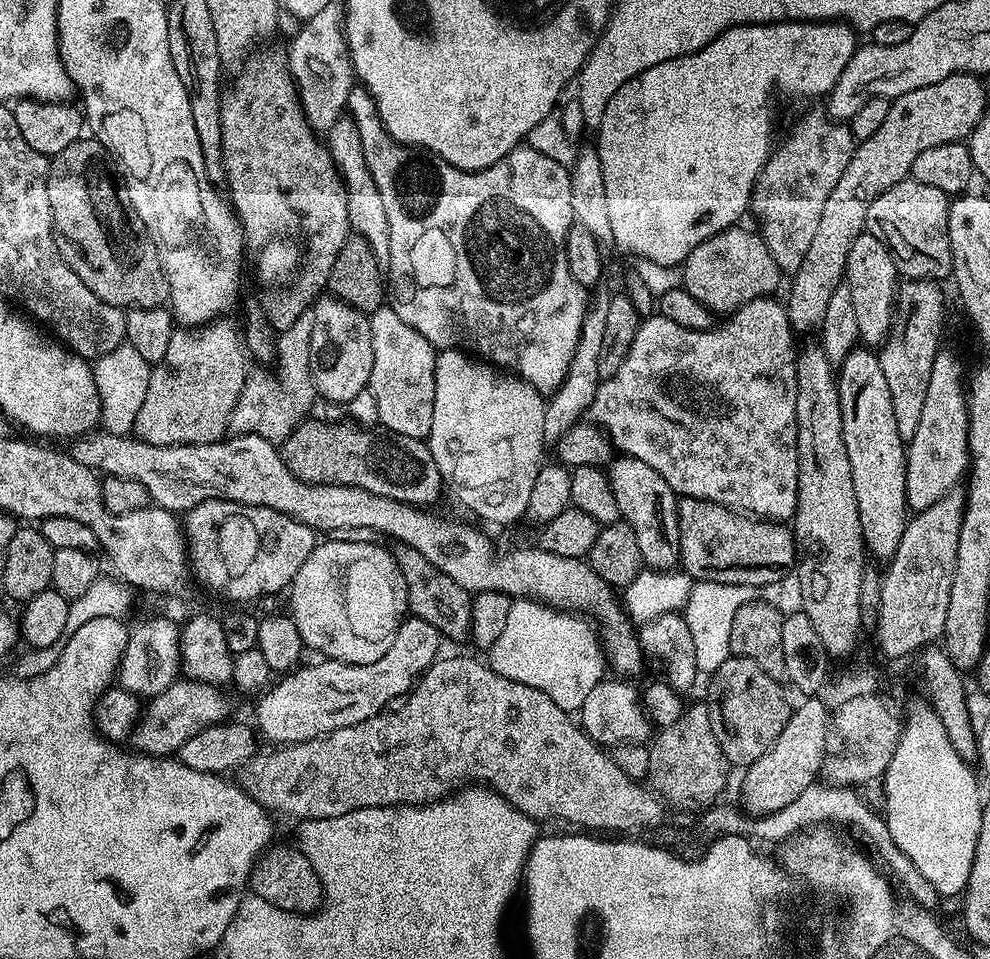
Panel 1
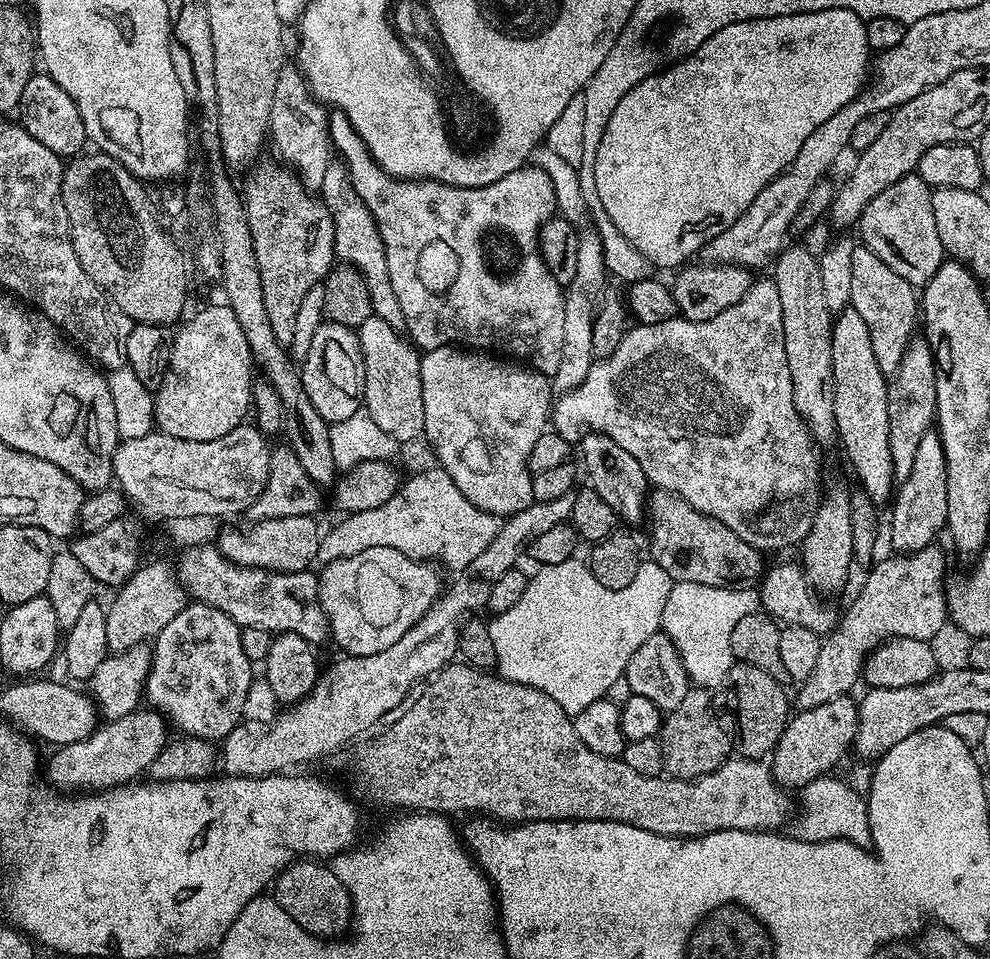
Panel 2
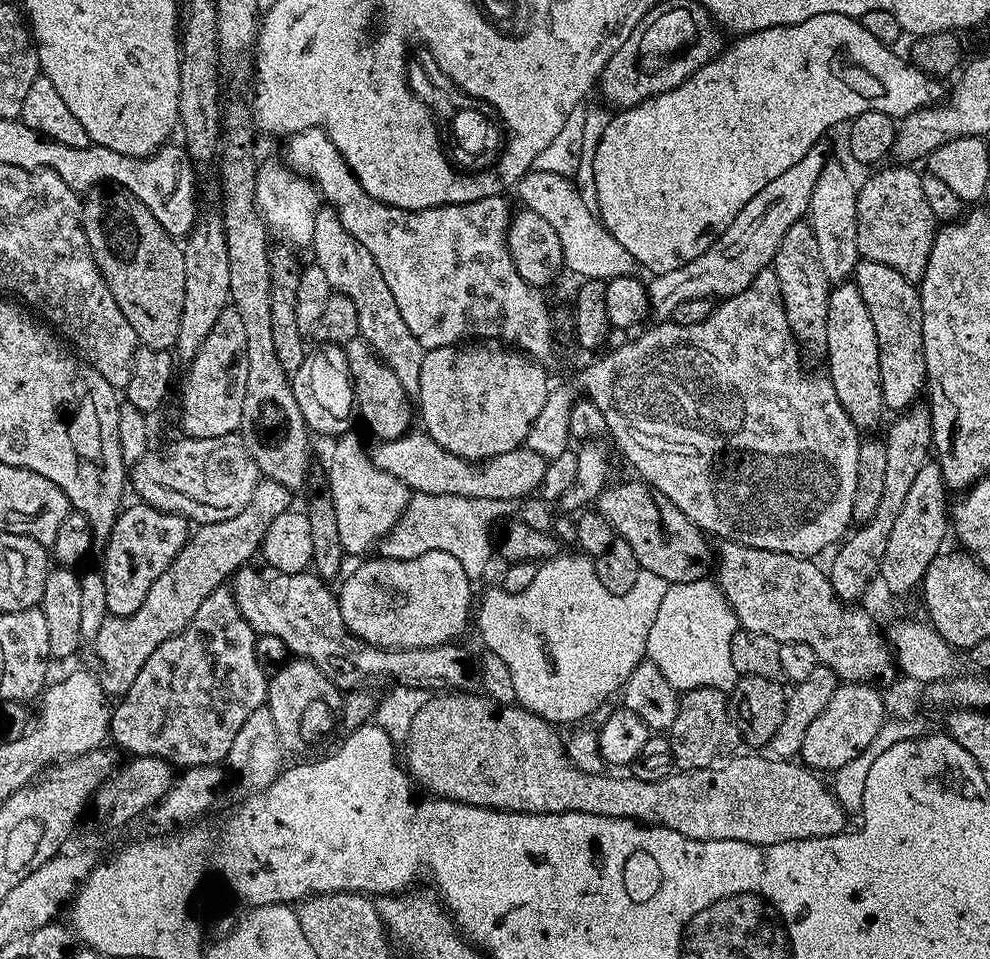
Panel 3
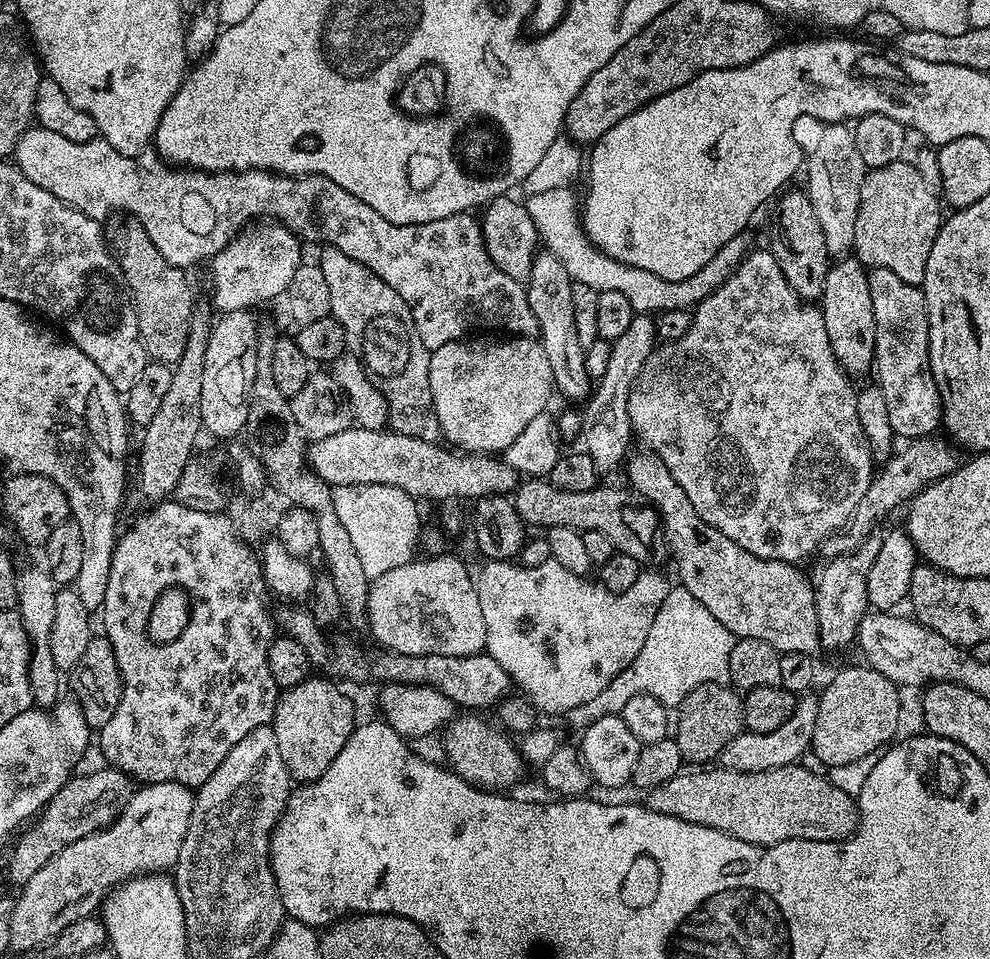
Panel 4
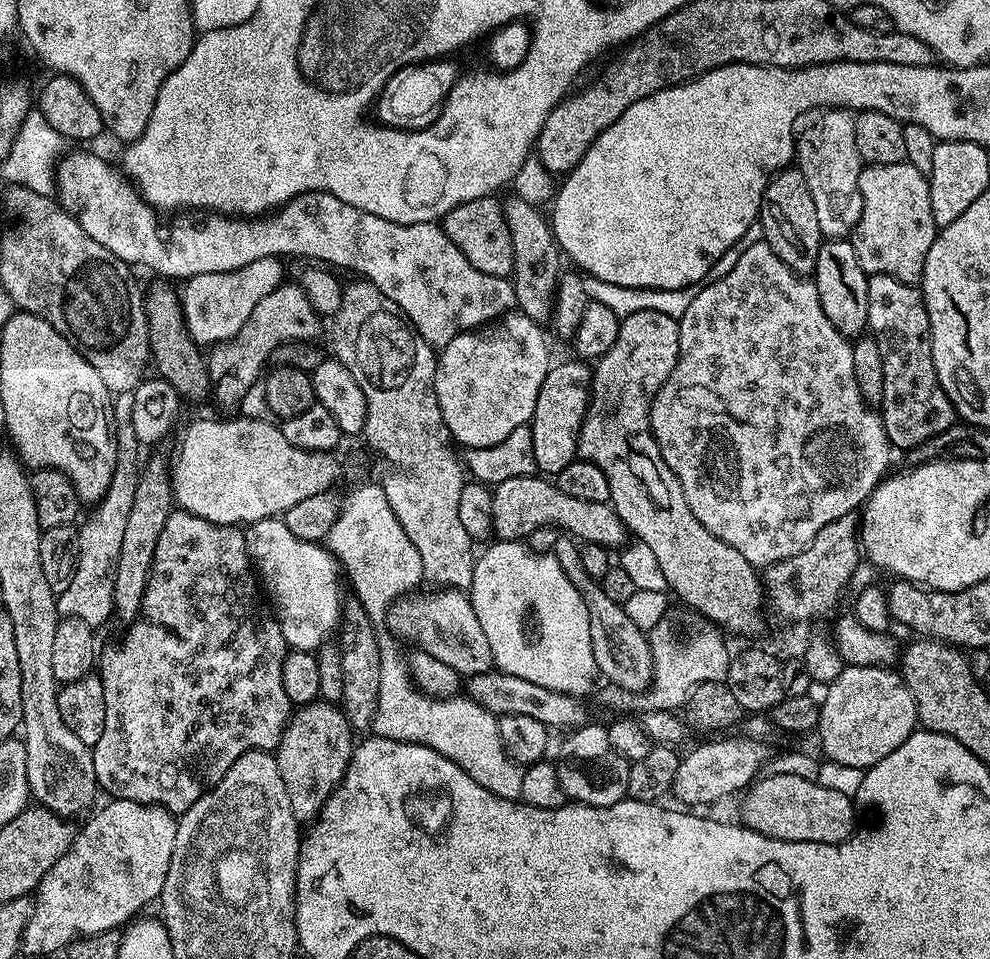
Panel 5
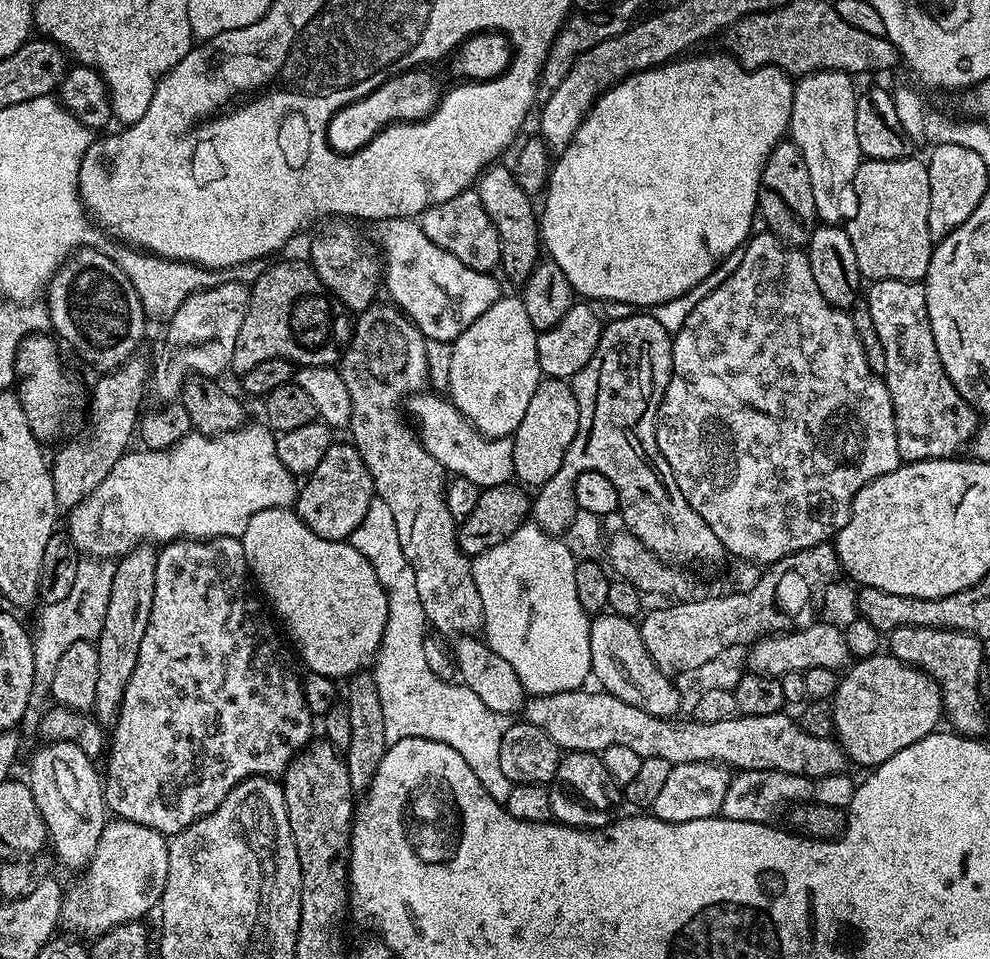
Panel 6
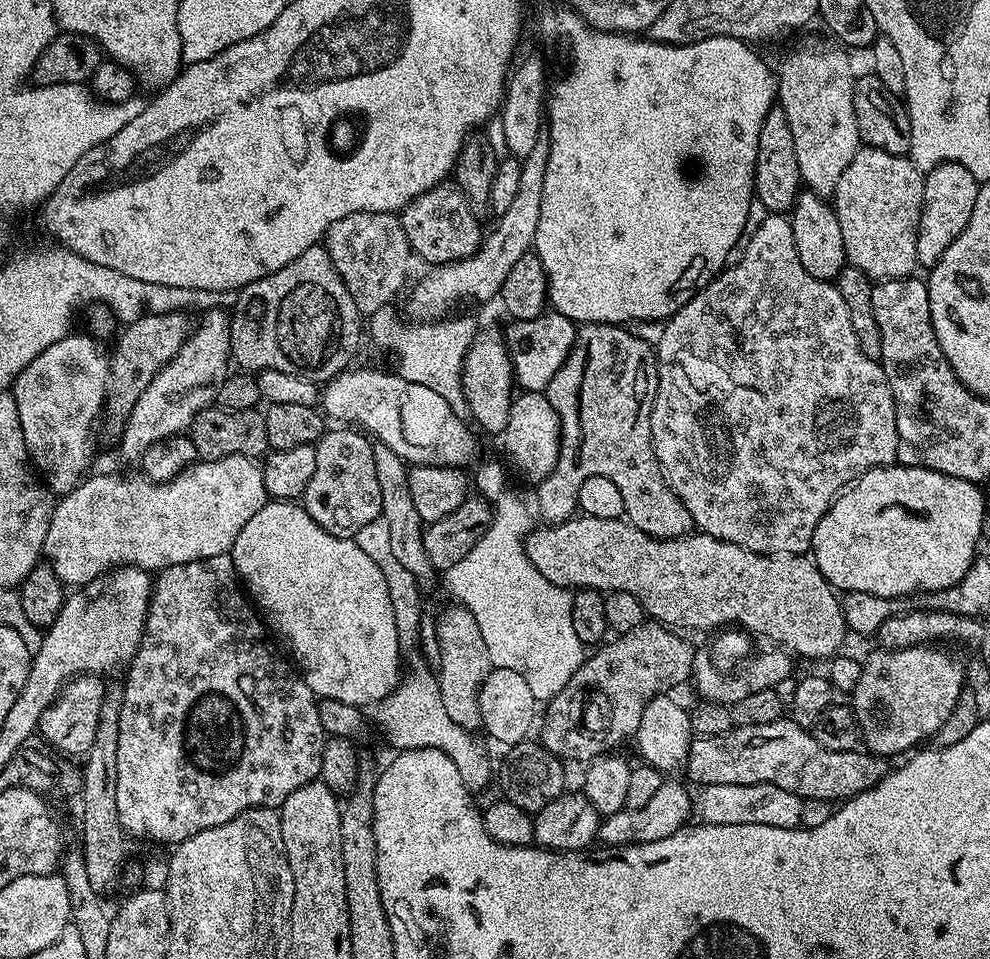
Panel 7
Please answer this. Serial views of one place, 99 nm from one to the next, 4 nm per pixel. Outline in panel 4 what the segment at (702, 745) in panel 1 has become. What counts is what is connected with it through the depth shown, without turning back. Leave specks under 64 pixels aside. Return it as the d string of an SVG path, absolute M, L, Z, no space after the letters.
M727 683L704 684L690 690L688 696L681 701L678 713L680 717L674 720L674 739L678 742L678 750L684 761L692 766L704 766L715 761L720 751L735 736L745 731L741 693Z

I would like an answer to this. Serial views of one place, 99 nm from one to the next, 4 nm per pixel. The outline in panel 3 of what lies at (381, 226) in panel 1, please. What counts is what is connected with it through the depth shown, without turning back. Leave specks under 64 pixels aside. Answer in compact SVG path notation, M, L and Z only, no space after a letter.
M331 206L321 207L314 222L314 238L310 252L316 255L314 264L322 268L333 293L350 298L358 309L358 326L360 336L372 347L372 351L383 360L394 374L398 374L398 382L408 393L420 391L419 378L422 374L422 358L426 349L410 334L410 326L402 319L402 310L398 310L398 302L394 302L394 294L382 278L382 270L378 270L378 262L374 262L374 254L362 246L362 242L354 239L342 226L338 214Z

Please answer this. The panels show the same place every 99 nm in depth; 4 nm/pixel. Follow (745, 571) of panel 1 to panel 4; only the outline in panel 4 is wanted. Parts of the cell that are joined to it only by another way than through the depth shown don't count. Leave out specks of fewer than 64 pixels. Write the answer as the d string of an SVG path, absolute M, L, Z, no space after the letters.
M528 478L515 489L514 503L517 514L525 525L537 524L540 530L570 527L581 534L586 532L606 534L616 552L633 556L641 565L648 566L651 565L648 564L651 560L658 559L666 552L660 516L655 508L647 503L632 504L633 497L625 492L619 492L616 488L597 486L573 494L571 490L558 490L553 484L548 483L547 479Z

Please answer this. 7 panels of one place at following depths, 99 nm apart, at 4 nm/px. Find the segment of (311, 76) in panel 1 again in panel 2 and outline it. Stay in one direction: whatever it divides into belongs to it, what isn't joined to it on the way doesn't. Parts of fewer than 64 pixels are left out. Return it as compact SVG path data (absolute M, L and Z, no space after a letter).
M285 66L280 72L272 107L270 144L276 147L281 161L299 176L304 187L318 190L326 178L326 166L333 159L332 139L328 137L329 109L311 95L304 96L306 80L299 67Z

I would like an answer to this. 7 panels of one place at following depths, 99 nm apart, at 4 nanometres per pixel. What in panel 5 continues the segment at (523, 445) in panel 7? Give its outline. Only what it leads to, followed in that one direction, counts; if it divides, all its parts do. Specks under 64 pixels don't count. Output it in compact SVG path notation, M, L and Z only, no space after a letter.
M578 358L574 362L566 362L558 366L553 365L542 382L542 388L538 392L538 400L535 402L535 412L530 421L531 437L534 441L534 458L537 469L548 476L555 476L572 464L579 453L581 426L584 424L585 414L588 409L590 390L588 385L592 380L592 368L587 361Z

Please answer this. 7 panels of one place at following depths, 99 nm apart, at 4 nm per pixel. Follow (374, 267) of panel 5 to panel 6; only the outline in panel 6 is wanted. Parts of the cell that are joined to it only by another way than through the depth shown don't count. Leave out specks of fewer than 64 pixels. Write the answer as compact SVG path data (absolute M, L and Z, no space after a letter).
M397 218L383 221L377 228L380 228L376 236L380 239L383 291L388 291L387 299L407 317L425 341L457 340L500 299L502 289L495 275L468 268L446 250L434 246L434 242L422 234L419 223Z

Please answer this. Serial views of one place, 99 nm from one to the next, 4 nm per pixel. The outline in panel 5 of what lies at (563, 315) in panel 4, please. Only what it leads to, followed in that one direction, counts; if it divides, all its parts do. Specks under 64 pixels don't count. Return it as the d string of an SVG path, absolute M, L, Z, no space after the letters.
M509 195L509 200L503 201L504 221L510 230L510 242L512 243L512 289L516 295L516 308L523 312L525 316L529 316L531 320L537 322L548 322L552 318L552 310L556 298L556 283L560 281L562 275L562 267L560 268L560 260L562 261L562 253L560 245L556 242L556 236L552 232L552 226L547 215L544 216L539 207L530 202L524 201L519 196Z

